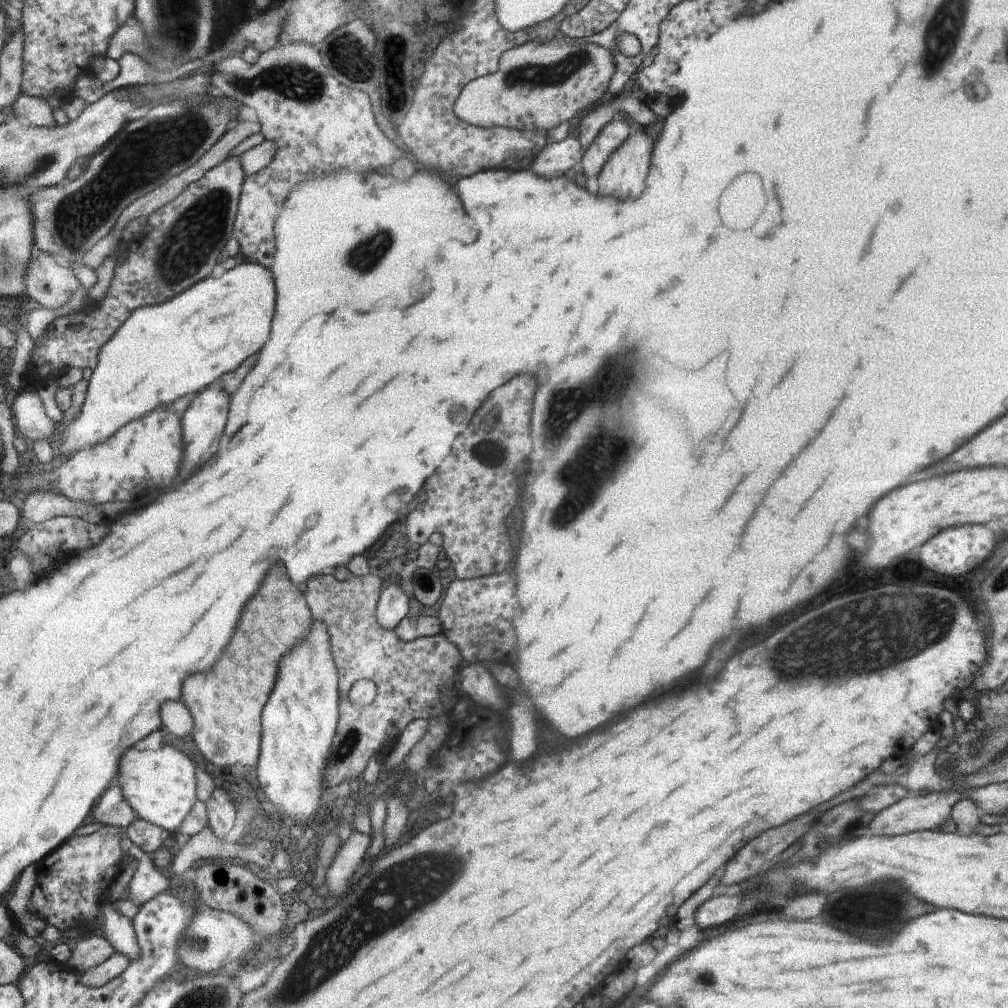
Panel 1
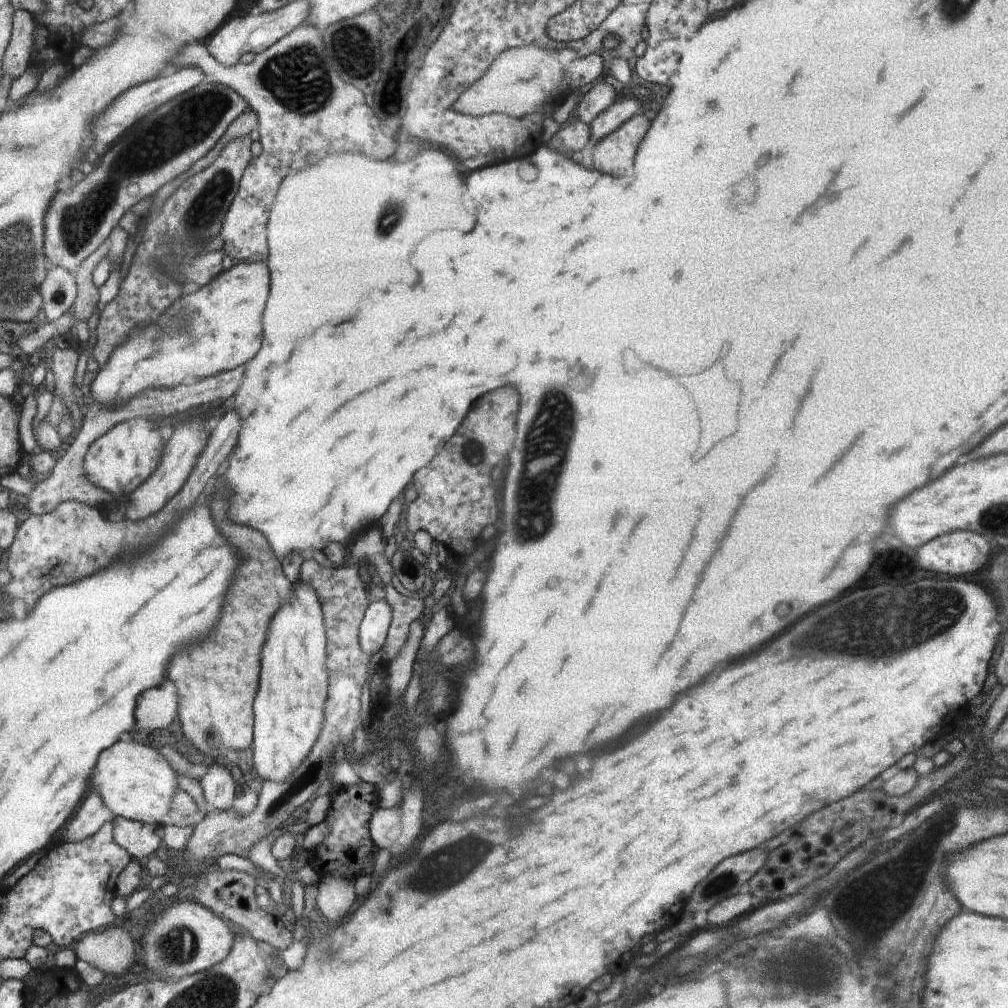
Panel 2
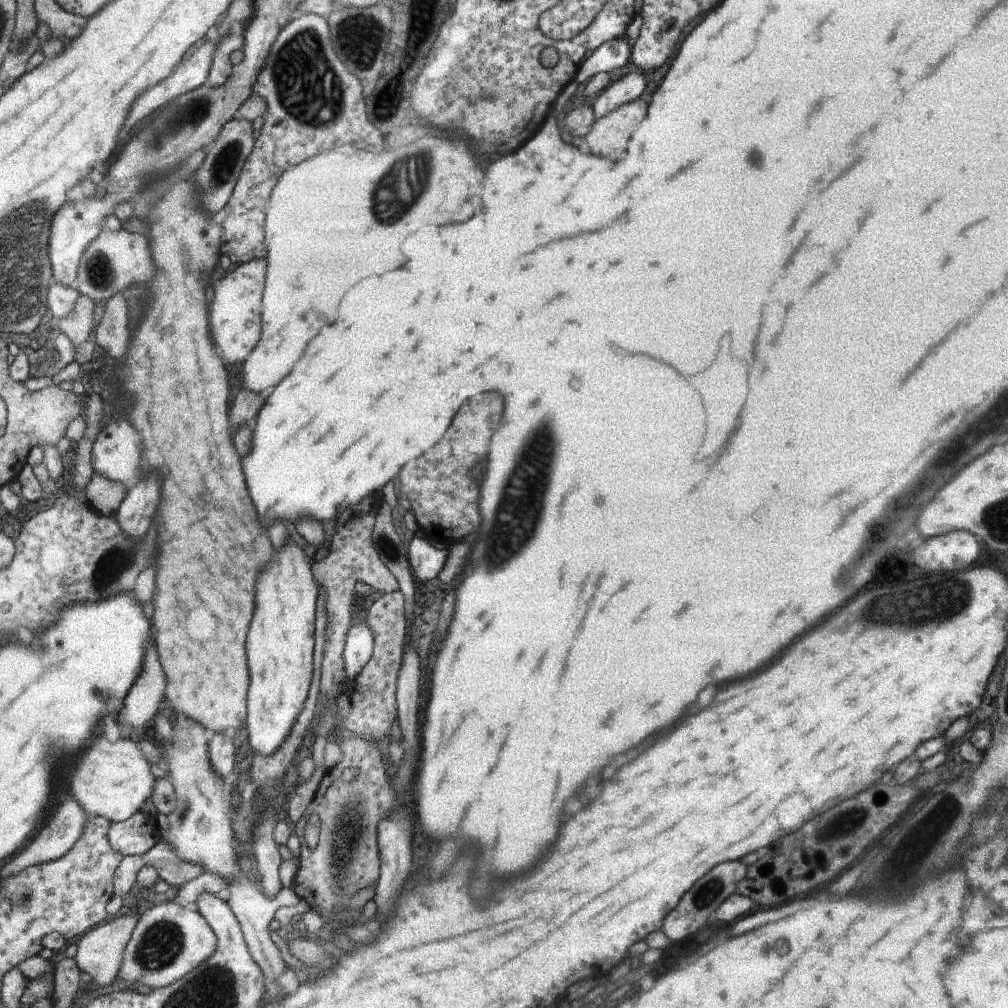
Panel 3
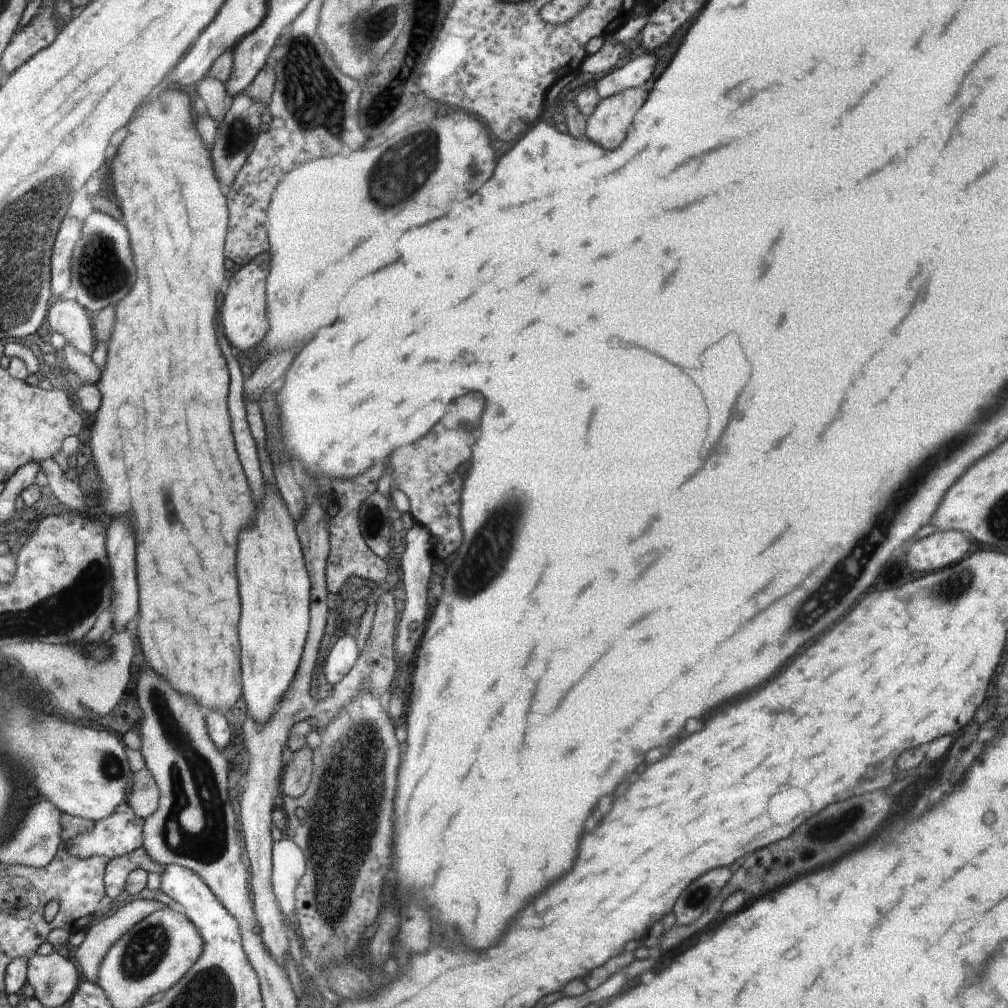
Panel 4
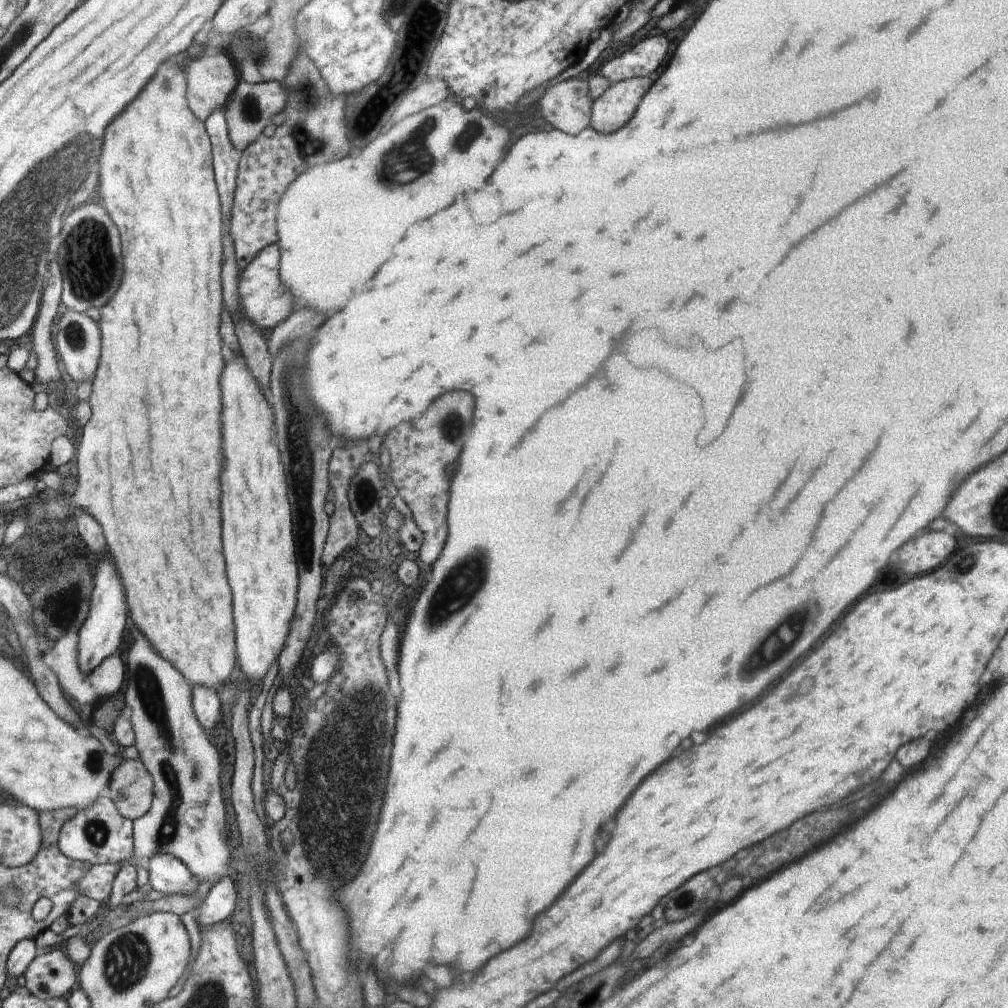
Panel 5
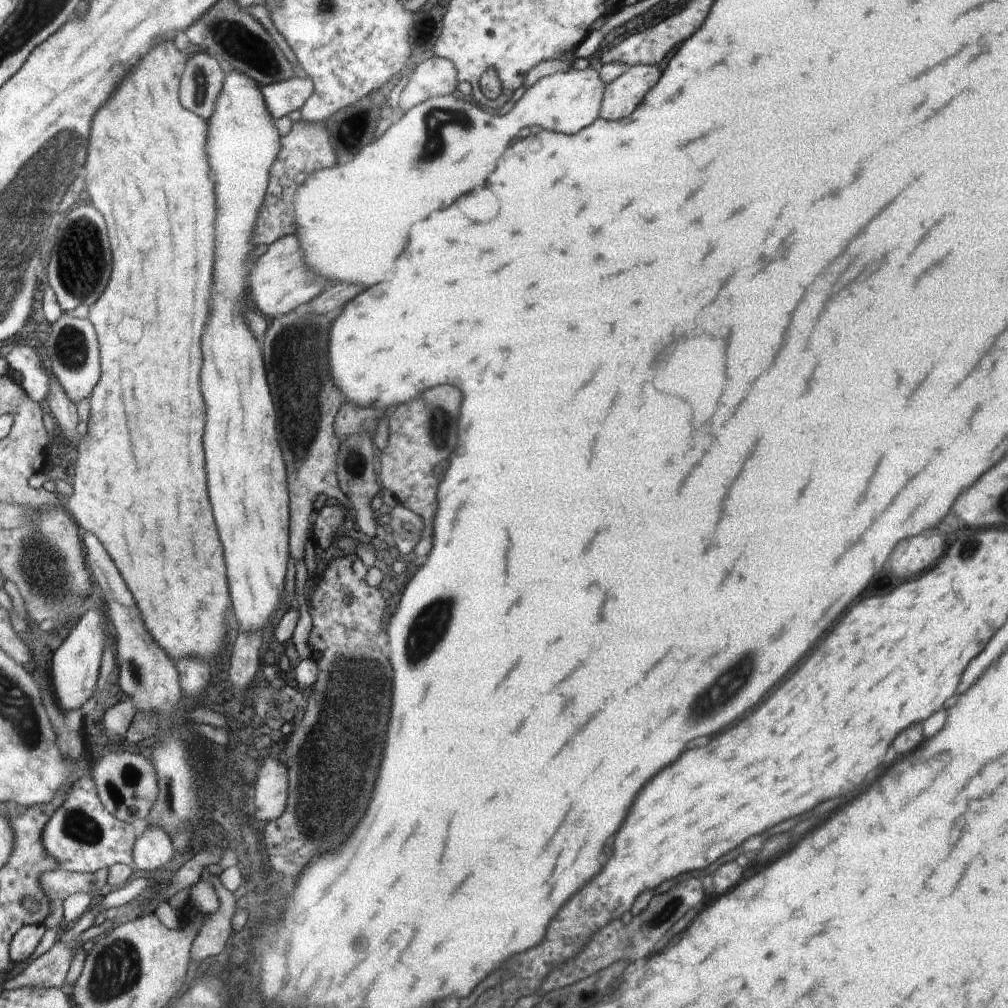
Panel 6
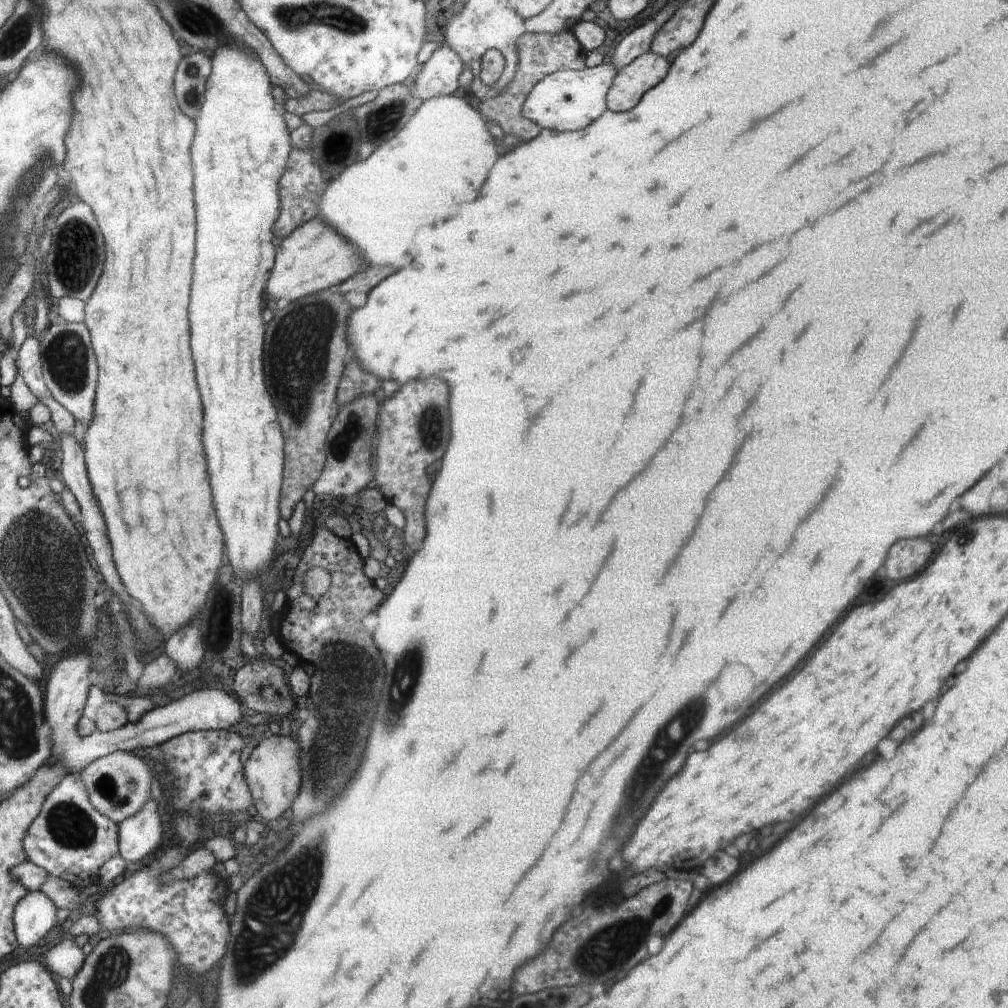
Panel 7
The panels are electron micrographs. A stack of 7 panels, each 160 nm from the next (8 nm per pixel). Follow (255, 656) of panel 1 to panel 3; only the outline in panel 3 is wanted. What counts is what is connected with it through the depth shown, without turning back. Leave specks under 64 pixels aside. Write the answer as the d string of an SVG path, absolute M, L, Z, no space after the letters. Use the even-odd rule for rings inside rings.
M168 173L151 184L158 186L164 180L174 180L165 186L165 193L146 218L147 222L150 220L146 238L152 240L152 252L156 252L156 268L160 268L160 272L146 284L143 318L140 324L135 324L120 376L122 389L130 398L127 420L142 437L142 476L148 470L158 470L160 476L164 476L164 504L160 504L160 516L156 516L160 560L152 620L156 620L156 650L166 676L165 698L176 714L180 712L217 733L238 728L246 718L246 690L250 684L246 637L255 605L255 580L274 555L269 534L250 500L240 458L232 446L228 376L208 328L209 300L204 288L209 284L212 268L218 264L223 238L221 217L210 216L199 208L192 176L184 180L166 176Z

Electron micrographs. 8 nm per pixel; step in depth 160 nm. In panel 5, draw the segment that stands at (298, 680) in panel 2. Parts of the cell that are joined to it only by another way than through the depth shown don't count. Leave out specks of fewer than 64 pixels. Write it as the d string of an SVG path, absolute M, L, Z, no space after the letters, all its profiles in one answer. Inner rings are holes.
M229 351L229 359L228 359L228 372L224 372L224 460L228 460L228 464L224 464L224 556L228 556L228 576L232 576L232 592L236 592L236 648L240 648L240 668L238 669L238 673L241 673L244 676L244 680L251 683L253 679L257 680L261 677L264 677L266 672L268 672L268 668L274 660L277 660L279 657L280 651L284 648L284 642L286 642L286 637L288 636L288 631L290 630L290 621L292 620L292 616L294 616L294 609L296 608L296 591L299 583L299 574L298 574L298 565L295 559L295 544L293 539L292 532L292 514L290 514L291 504L288 504L288 499L290 498L287 495L287 484L285 481L285 470L283 469L281 463L281 454L279 453L279 448L277 447L277 437L275 430L275 414L271 405L271 401L269 400L269 389L265 389L261 387L259 381L252 376L251 369L247 367L247 363L242 353L233 354L233 352Z

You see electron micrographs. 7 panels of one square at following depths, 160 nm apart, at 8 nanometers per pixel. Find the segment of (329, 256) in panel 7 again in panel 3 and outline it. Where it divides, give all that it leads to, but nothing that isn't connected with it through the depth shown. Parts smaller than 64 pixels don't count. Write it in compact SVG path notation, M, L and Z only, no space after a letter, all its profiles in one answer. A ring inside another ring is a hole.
M256 259L241 264L213 286L211 335L228 362L246 362L247 356L255 350L262 338L262 300L263 291L266 290L266 276L267 259Z

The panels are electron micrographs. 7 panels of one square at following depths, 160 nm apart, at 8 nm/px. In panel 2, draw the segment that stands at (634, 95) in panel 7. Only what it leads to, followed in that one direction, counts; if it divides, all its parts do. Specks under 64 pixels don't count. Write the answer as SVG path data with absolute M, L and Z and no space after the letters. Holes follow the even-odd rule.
M643 112L636 113L616 132L604 136L592 150L594 168L612 176L630 176L636 148L648 132L651 121L646 120Z

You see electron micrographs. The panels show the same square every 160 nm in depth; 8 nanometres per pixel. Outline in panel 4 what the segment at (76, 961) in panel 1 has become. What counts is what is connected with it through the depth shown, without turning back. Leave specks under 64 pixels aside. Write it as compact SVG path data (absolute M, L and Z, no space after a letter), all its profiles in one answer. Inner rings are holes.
M136 899L87 929L83 942L75 951L84 978L95 983L102 958L110 946L140 920L166 907L168 905L161 901Z

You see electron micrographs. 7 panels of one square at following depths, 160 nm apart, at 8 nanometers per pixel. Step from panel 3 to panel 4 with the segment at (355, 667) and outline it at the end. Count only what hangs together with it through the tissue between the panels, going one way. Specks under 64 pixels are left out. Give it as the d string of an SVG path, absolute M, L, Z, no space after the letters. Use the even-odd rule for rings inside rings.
M356 637L339 638L324 660L324 676L327 682L333 685L342 680L356 664L359 654Z

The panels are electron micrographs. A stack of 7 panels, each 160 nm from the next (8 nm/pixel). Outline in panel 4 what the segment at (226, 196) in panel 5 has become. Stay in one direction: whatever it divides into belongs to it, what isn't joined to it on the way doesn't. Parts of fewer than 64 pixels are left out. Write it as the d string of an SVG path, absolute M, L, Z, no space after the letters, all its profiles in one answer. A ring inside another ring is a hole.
M206 77L194 86L192 94L196 102L206 108L207 113L214 119L218 128L230 108L232 99L227 95L225 84Z

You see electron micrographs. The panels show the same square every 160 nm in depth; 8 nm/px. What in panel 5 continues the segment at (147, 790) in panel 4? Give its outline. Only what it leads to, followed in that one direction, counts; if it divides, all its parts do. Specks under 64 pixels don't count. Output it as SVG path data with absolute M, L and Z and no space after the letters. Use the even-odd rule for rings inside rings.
M125 759L106 793L119 806L119 812L135 822L151 808L155 798L154 780L142 761Z

